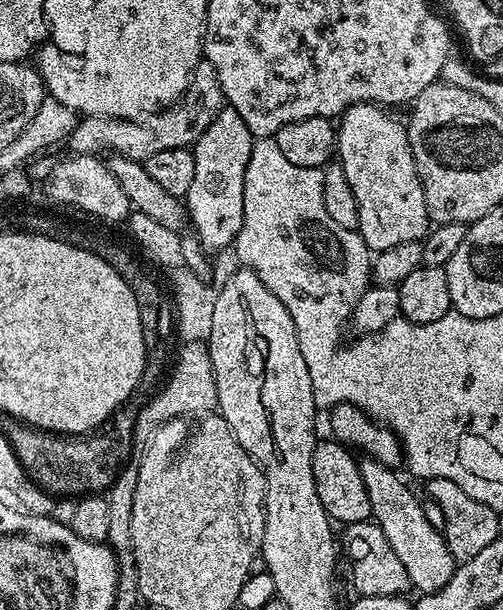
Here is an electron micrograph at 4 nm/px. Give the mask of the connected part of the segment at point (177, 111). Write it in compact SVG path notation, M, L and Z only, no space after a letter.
M201 60L194 68L192 79L188 81L188 87L180 95L179 100L173 102L171 106L158 111L157 114L150 114L139 120L81 117L77 121L74 132L68 137L67 145L72 146L70 148L72 154L94 154L97 156L121 154L127 158L133 158L136 162L143 162L144 159L154 156L154 152L166 152L166 148L191 148L195 146L198 136L202 136L202 132L206 132L206 128L210 128L214 116L218 116L218 112L223 110L225 105L222 84L218 84L218 72L214 72L214 64L210 64L207 60Z

